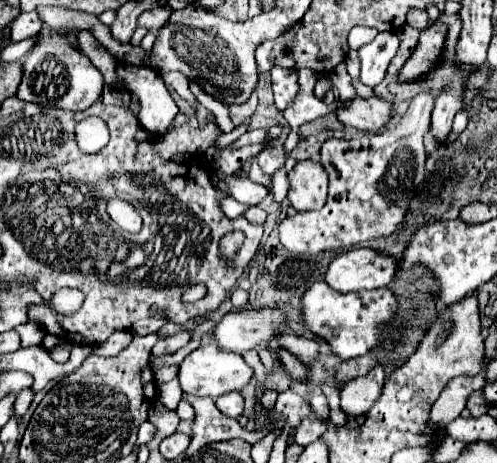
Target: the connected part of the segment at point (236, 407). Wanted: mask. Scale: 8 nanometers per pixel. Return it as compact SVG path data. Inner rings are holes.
M230 392L230 394L224 394L222 398L218 398L216 406L224 416L240 418L242 410L244 410L244 398L240 396L240 392Z

